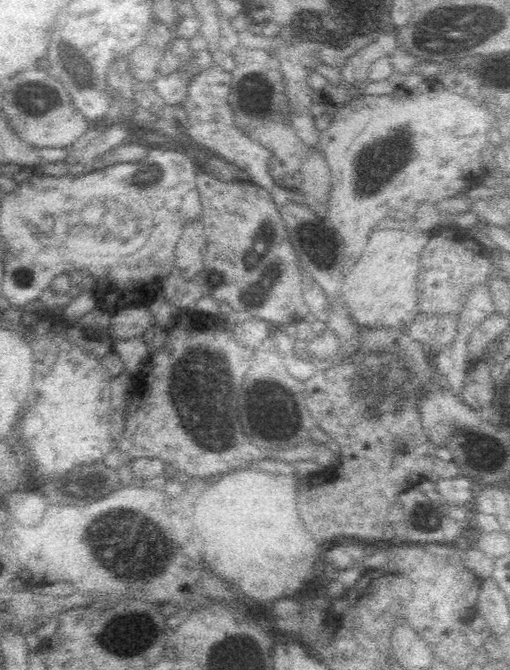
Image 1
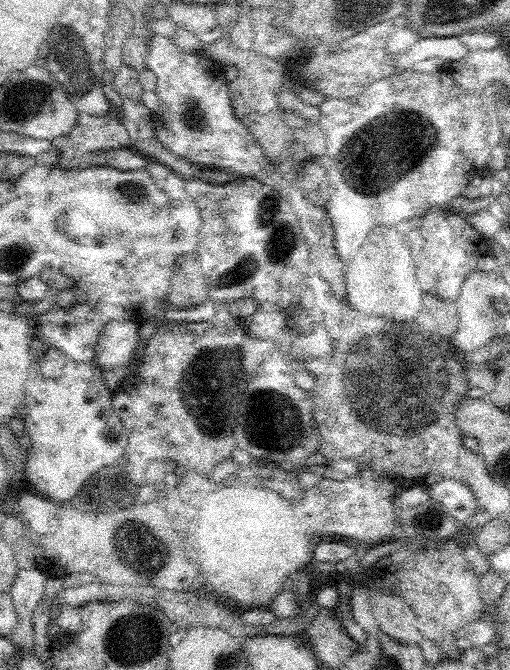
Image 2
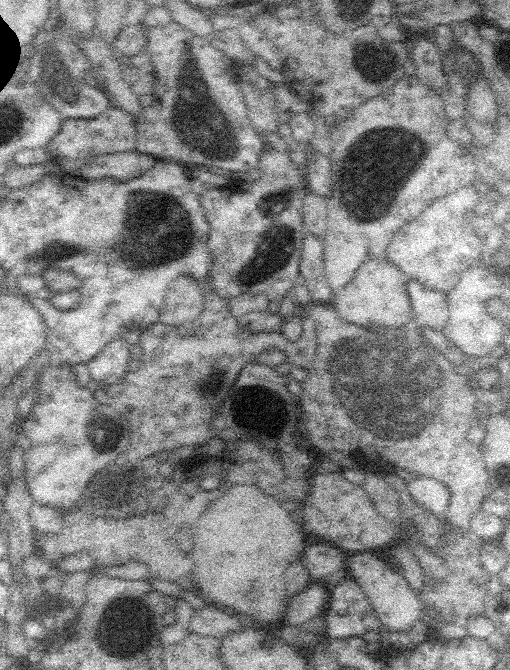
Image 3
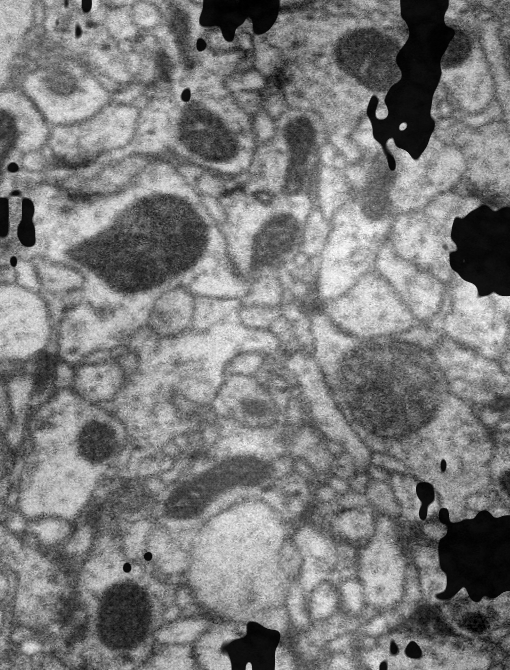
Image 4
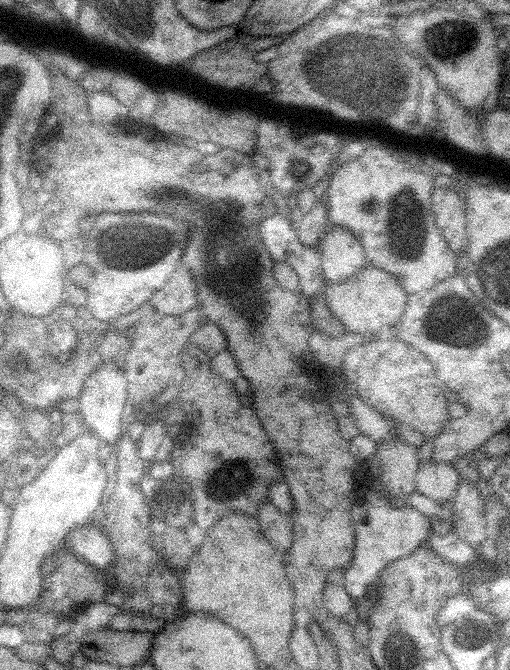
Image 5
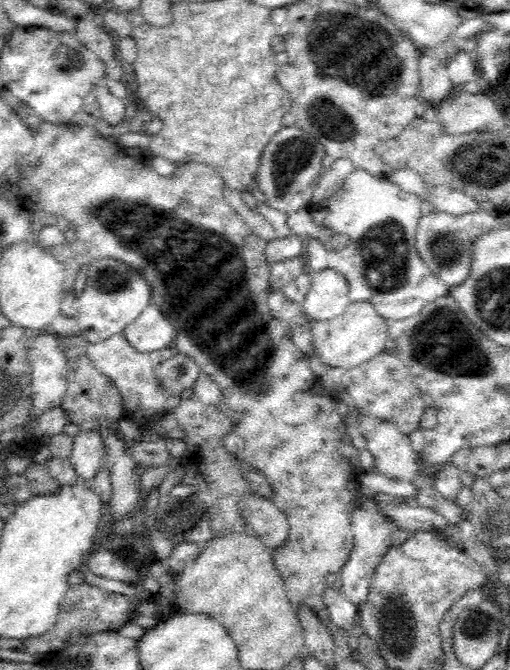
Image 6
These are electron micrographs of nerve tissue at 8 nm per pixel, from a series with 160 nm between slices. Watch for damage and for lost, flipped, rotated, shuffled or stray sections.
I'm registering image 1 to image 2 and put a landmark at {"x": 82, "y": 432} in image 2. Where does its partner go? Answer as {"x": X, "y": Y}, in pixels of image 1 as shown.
{"x": 76, "y": 430}

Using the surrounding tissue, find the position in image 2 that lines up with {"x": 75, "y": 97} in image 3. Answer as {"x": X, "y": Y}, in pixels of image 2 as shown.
{"x": 81, "y": 91}

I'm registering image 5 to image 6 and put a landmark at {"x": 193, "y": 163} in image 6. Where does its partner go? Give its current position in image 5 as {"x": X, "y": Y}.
{"x": 203, "y": 138}

